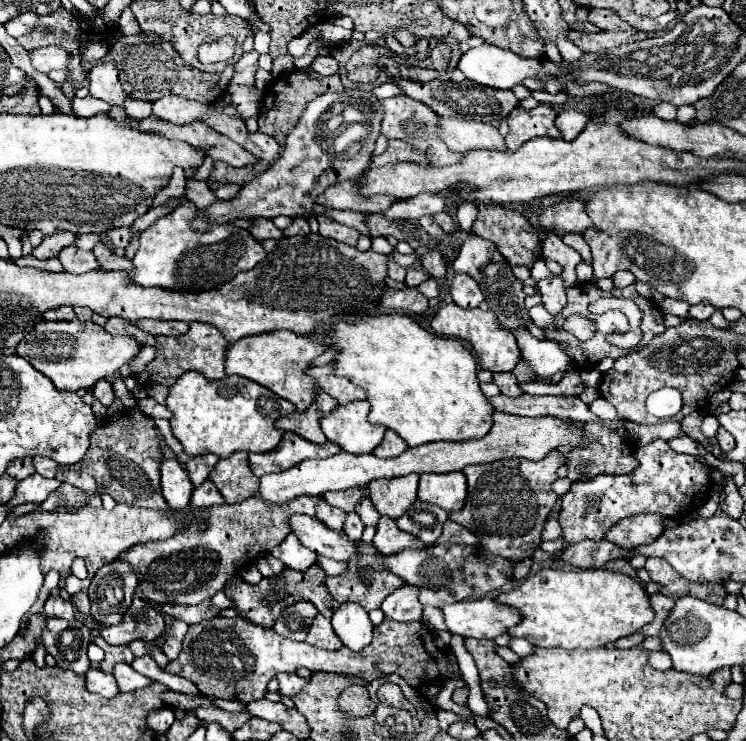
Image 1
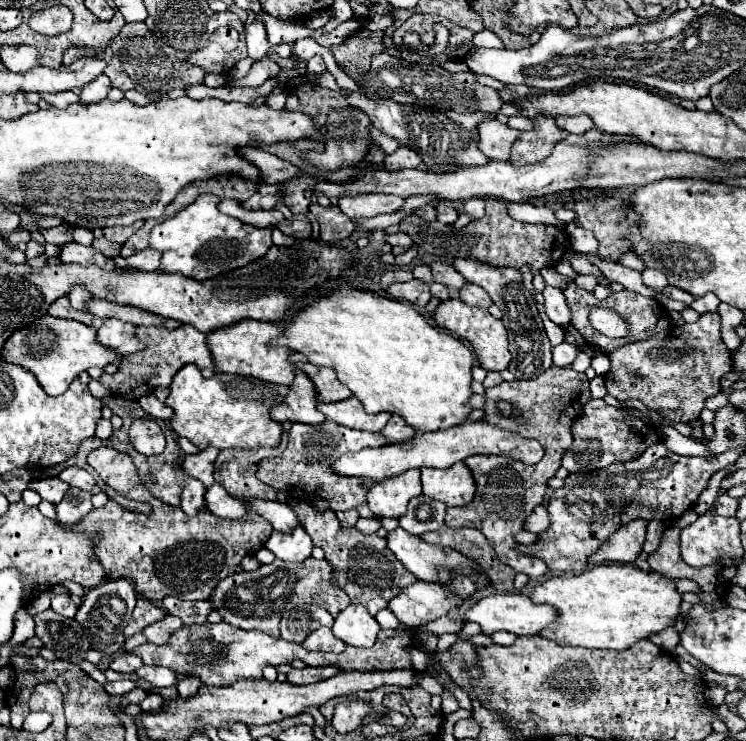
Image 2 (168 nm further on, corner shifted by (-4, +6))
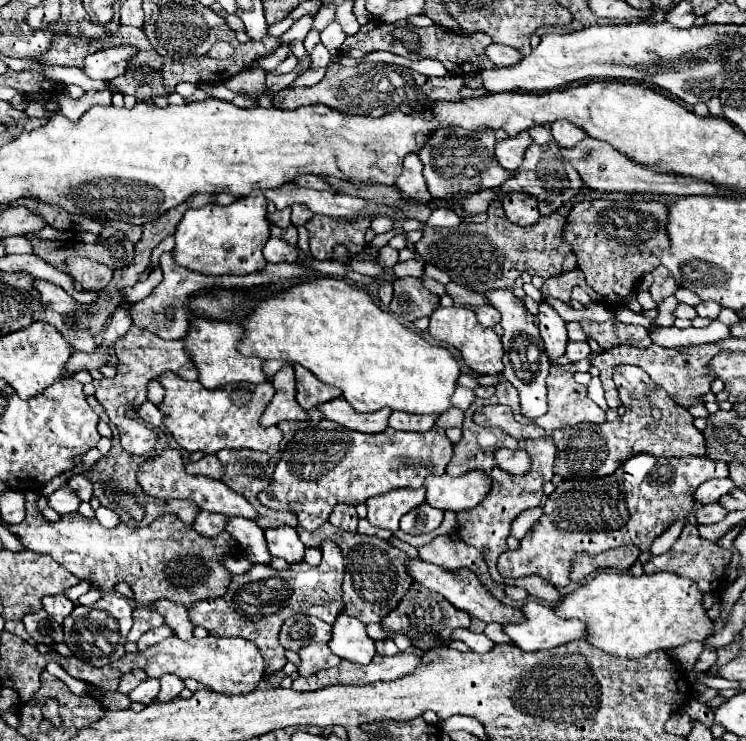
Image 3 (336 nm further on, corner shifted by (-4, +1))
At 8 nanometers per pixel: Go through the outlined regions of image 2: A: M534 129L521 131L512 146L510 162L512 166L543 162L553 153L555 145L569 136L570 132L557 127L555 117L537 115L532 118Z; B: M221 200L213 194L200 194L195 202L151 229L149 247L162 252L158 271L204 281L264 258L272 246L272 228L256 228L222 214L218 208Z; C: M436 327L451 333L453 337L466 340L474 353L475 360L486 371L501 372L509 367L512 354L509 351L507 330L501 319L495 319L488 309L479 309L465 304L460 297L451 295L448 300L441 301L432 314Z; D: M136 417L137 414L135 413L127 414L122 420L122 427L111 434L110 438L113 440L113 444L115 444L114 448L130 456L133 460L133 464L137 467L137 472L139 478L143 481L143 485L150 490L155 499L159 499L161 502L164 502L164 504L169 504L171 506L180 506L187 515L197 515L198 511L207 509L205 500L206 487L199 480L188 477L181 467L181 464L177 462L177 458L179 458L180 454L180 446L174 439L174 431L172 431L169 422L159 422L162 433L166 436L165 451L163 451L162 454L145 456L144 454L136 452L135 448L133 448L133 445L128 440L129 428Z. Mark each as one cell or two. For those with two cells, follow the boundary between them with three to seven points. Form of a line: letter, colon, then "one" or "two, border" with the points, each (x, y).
A: one
B: one
C: one
D: two, border (186, 475), (182, 479), (179, 498), (180, 505)

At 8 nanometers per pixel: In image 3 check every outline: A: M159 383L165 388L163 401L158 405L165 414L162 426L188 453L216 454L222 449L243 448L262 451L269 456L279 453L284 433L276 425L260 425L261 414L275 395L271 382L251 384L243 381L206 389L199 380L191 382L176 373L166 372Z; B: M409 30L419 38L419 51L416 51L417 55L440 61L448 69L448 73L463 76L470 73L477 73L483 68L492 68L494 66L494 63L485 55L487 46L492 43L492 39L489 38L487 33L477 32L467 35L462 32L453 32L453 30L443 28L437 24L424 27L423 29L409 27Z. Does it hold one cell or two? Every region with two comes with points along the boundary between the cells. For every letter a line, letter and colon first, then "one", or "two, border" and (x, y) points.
A: one
B: one

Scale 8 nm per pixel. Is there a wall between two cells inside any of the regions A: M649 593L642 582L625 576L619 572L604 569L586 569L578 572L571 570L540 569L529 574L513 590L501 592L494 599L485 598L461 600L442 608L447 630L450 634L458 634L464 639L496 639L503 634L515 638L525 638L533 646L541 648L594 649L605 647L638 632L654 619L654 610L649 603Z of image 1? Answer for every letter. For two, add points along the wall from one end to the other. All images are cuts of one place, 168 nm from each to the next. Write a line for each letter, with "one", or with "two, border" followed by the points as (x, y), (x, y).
A: two, border (493, 599), (514, 608), (519, 613), (520, 620), (512, 625), (508, 632)

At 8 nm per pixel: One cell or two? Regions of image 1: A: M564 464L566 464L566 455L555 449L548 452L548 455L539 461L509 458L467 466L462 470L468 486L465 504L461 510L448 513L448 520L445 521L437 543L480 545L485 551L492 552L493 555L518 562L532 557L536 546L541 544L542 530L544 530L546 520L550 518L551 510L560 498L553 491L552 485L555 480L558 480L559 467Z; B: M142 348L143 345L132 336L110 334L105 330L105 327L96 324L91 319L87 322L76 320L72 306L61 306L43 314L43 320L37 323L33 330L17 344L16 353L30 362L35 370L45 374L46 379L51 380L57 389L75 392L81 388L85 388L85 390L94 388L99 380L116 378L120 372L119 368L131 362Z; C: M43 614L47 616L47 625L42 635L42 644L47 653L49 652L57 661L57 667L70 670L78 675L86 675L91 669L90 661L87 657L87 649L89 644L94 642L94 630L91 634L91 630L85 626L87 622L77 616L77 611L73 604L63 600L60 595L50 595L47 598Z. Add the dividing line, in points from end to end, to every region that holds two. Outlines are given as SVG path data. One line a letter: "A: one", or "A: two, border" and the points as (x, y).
A: two, border (448, 519), (460, 523), (471, 531), (476, 536), (479, 544)
B: two, border (75, 319), (68, 321), (43, 320)
C: two, border (78, 617), (70, 620), (60, 617), (49, 617), (47, 619)

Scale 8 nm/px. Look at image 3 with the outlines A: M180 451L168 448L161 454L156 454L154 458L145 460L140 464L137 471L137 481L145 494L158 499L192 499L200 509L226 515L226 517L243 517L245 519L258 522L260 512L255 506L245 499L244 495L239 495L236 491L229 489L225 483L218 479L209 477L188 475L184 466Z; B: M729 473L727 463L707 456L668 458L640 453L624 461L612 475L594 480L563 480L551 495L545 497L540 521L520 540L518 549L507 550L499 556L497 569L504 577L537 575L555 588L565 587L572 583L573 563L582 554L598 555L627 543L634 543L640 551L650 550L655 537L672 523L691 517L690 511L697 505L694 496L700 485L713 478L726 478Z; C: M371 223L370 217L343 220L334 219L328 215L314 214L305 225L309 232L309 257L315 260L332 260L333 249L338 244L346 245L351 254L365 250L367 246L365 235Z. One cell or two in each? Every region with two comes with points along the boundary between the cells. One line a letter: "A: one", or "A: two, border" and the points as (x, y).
A: one
B: one
C: one

